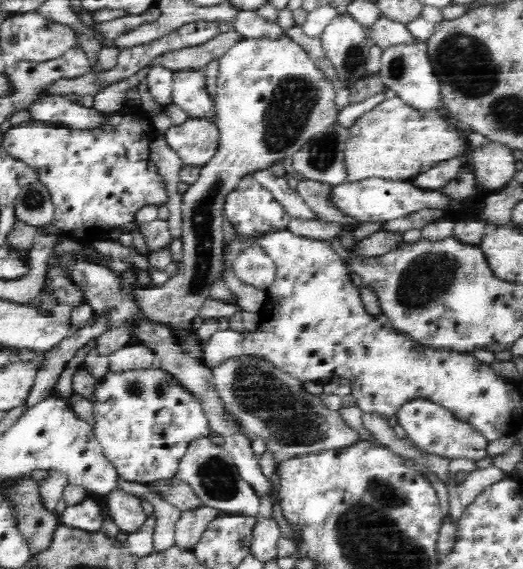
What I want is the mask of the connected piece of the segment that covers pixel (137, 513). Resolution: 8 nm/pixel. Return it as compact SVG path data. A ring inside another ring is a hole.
M113 489L107 496L100 499L100 504L106 512L105 518L119 528L120 532L135 532L148 517L140 505L140 497L125 490Z

